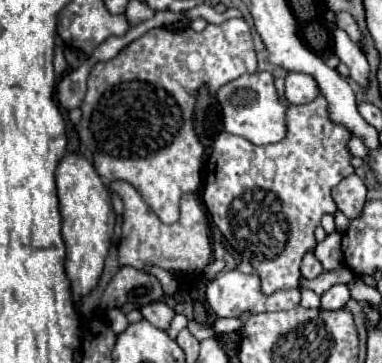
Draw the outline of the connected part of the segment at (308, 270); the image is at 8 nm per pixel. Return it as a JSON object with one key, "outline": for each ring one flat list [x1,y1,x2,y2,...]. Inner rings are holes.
{"outline":[[307,253,305,259,303,259,303,263,301,263,301,275,303,275,305,279,315,279,321,271,323,271,323,267,321,267,321,263,315,259,315,255,313,255,313,253]]}

